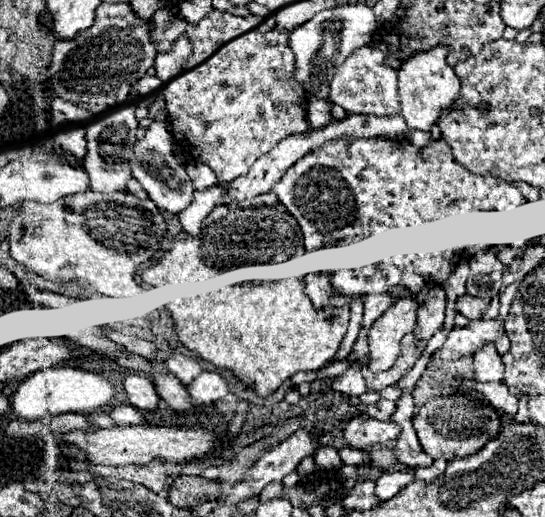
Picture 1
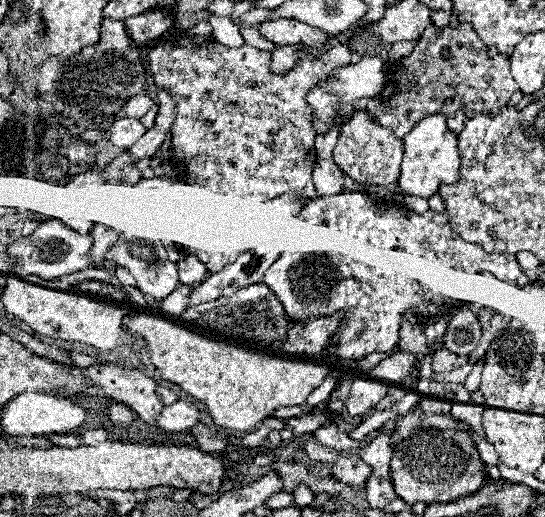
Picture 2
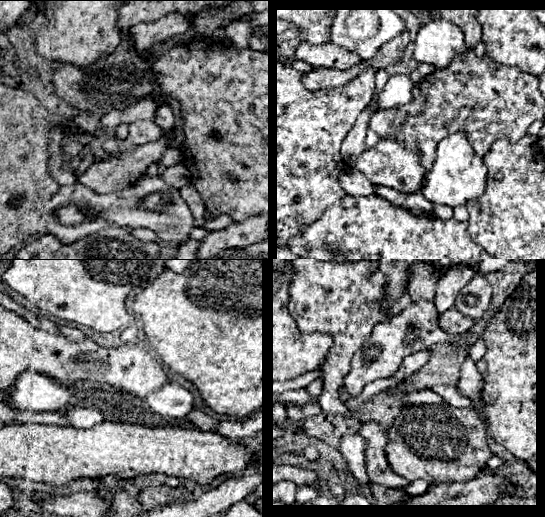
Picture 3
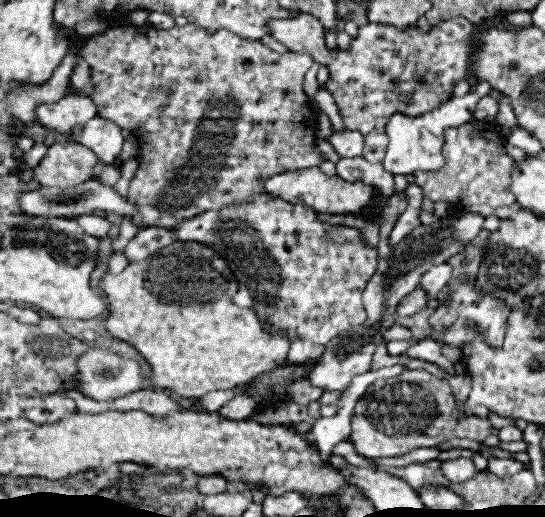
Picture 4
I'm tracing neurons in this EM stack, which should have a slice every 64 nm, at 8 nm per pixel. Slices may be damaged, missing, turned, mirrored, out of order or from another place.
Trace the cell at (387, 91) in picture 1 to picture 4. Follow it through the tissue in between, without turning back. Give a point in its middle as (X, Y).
(349, 144)

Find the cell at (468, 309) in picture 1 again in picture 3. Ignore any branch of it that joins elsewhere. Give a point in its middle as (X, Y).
(452, 322)

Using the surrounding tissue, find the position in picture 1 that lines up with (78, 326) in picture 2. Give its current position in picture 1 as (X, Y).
(84, 275)

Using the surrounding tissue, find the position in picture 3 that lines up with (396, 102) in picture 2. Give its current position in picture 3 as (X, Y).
(422, 115)

